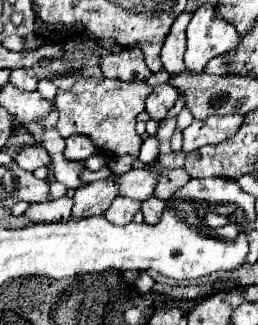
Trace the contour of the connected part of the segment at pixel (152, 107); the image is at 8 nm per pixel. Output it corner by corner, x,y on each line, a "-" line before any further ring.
170,84
156,86
154,92
150,94
150,98
146,100
146,112
150,114
150,118
160,122
166,118
166,112
174,106
176,98
178,98
178,90
174,86
170,86

